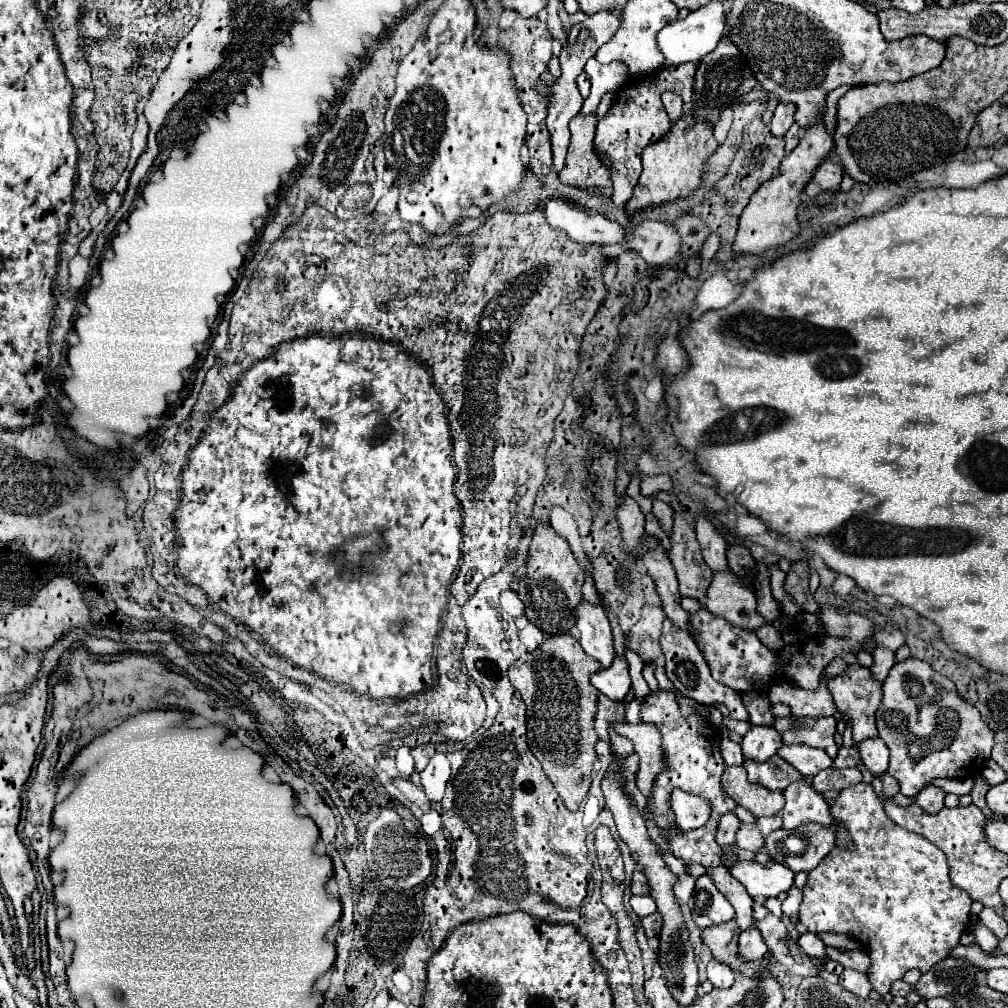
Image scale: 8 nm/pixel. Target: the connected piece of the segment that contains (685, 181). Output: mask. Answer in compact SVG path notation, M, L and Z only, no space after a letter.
M688 111L684 113L678 121L674 121L670 125L670 131L650 143L644 151L642 151L642 175L634 187L632 197L626 203L626 213L632 215L634 211L648 207L648 205L658 205L658 203L666 203L666 201L674 201L678 197L690 197L702 183L702 173L706 169L706 161L708 157L716 151L718 141L712 135L712 125L706 121L696 121L694 113Z

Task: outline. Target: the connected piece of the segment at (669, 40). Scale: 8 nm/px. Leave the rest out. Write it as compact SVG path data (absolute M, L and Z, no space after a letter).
M712 1L696 11L692 11L686 19L676 19L668 27L664 27L658 35L658 47L666 57L668 65L682 65L688 61L700 61L704 55L708 55L718 41L722 39L724 31L724 17L726 17L726 5L722 1Z

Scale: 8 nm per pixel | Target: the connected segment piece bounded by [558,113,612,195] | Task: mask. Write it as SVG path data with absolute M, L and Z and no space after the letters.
M596 113L582 115L570 119L570 147L566 155L566 165L558 173L560 181L566 185L600 189L604 195L612 193L610 169L602 163L600 155L594 149L594 133L596 133Z

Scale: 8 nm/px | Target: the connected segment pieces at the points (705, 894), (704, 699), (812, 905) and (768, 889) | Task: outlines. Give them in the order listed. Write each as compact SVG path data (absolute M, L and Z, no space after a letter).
M702 875L698 879L688 905L692 911L692 919L700 929L706 929L706 927L718 925L718 923L726 923L726 921L734 919L734 915L736 915L730 901L714 887L714 883L712 883L712 879L708 879L708 875Z
M664 623L664 629L662 629L662 635L660 635L660 647L662 647L662 653L666 657L666 663L664 663L664 669L666 669L666 675L668 679L676 685L676 689L680 693L684 693L686 697L698 701L698 703L704 703L704 705L712 705L712 703L724 703L728 709L730 709L730 717L732 719L738 719L738 721L748 721L748 711L746 707L742 705L742 697L740 693L716 683L710 675L710 669L708 669L708 663L706 659L702 657L700 649L696 647L696 643L684 633L680 631L678 627L674 627L672 623Z
M858 783L858 785L852 785L852 787L842 789L842 791L840 791L840 797L838 797L836 803L832 805L832 813L840 819L840 823L848 825L848 829L852 831L852 839L854 839L854 843L856 843L856 851L844 851L844 853L842 853L842 851L836 851L836 849L834 849L832 853L828 853L828 855L822 859L822 863L820 863L816 869L812 869L812 871L808 873L808 881L806 881L804 889L802 889L804 901L802 901L802 905L800 905L800 921L808 927L810 933L824 933L824 931L828 931L828 933L847 934L856 941L860 941L860 944L865 949L868 949L867 953L870 955L870 961L872 961L870 969L866 971L868 981L870 981L870 985L872 985L874 991L886 995L886 993L890 991L892 983L898 981L898 979L902 979L908 969L918 967L918 969L924 973L924 971L928 971L932 965L936 965L940 959L948 957L950 949L958 945L960 933L964 933L964 931L968 929L968 925L970 925L970 905L972 905L972 899L970 899L968 893L964 893L960 887L954 887L954 885L950 883L946 855L944 855L934 843L930 843L926 837L922 837L922 835L918 835L918 833L912 833L912 831L908 831L908 829L896 825L896 823L886 815L884 803L882 803L882 799L874 793L872 785L868 785L868 783Z
M738 861L730 873L744 885L750 897L776 897L794 885L794 873L780 863Z

